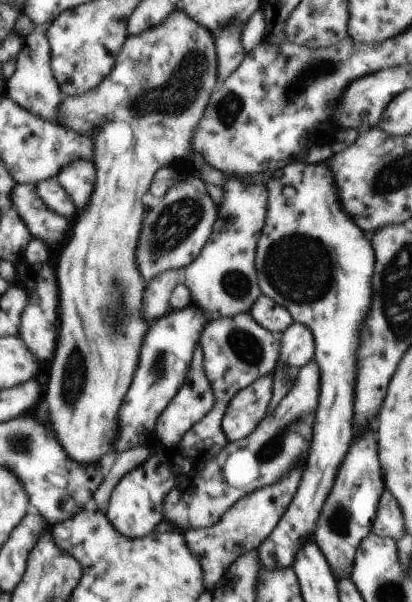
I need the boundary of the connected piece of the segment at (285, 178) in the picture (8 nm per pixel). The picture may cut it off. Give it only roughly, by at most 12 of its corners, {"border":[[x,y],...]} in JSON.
{"border":[[330,169],[271,173],[261,293],[316,341],[306,471],[260,545],[310,541],[354,431],[374,253]]}

